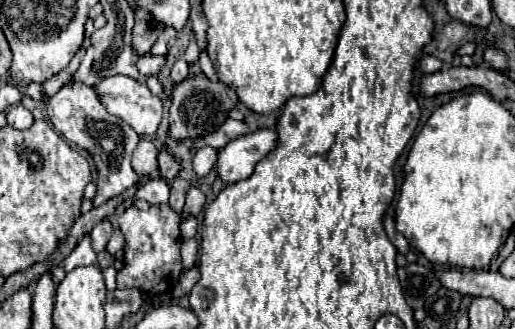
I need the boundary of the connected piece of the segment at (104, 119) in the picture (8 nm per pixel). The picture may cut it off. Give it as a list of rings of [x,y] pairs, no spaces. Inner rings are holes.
[[[65,85],[47,101],[47,111],[55,131],[63,133],[63,137],[73,145],[85,149],[95,161],[97,195],[93,197],[93,207],[105,205],[109,199],[121,195],[139,181],[139,175],[131,167],[131,155],[139,143],[139,137],[129,125],[125,125],[125,121],[107,113],[93,89],[89,89],[87,85]]]

